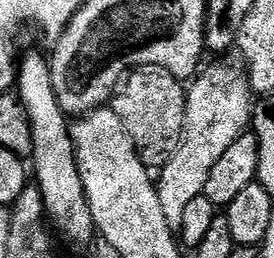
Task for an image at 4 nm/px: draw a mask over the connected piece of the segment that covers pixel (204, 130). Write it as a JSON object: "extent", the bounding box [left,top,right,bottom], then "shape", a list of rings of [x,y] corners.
{"extent":[158,65,254,231],"shape":[[[216,65],[207,69],[195,78],[196,86],[187,90],[184,138],[178,151],[174,151],[174,159],[170,159],[170,163],[166,163],[158,173],[158,199],[166,214],[166,223],[170,223],[174,231],[183,226],[186,207],[190,207],[194,199],[204,196],[206,179],[210,179],[214,163],[222,159],[234,139],[249,132],[254,121],[254,94],[245,70],[235,69],[232,65]]]}

